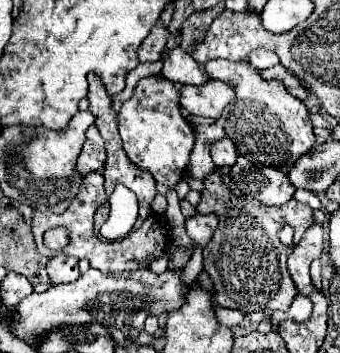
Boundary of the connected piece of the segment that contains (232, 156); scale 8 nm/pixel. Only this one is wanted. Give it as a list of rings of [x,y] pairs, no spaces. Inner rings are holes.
[[[221,138],[221,140],[213,142],[211,148],[209,148],[209,152],[211,152],[213,164],[217,168],[233,166],[235,160],[237,160],[237,150],[235,150],[235,146],[233,146],[233,142],[229,138]]]

